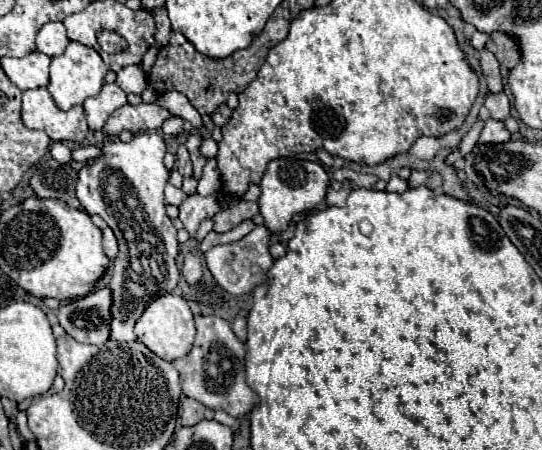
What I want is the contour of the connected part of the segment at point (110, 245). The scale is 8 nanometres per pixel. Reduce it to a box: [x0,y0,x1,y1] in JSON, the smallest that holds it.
[104,228,118,260]

